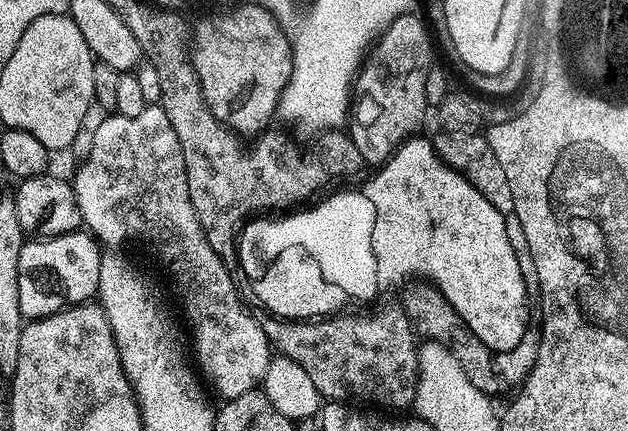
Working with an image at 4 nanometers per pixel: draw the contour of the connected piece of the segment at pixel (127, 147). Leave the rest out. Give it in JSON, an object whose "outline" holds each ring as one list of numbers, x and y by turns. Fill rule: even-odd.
{"outline":[[149,104,146,105,145,110,143,112,139,112,139,116,123,116,119,113,114,113,112,116,107,116,103,120,103,124,99,124,99,128,95,128,95,140,91,140,91,152,87,152,87,156,83,159,80,159,79,165,81,166,77,170,77,175,74,176,74,178,71,178,71,185,73,188,73,191,75,192,75,200,79,204,79,212,81,213,81,220,84,226,84,229,88,231,88,233,92,234,94,238,97,239,98,243,104,244,106,247,109,248,117,248,120,247,120,242,146,242,147,245,150,246,151,249,154,250,155,253,158,254,159,257,161,257,161,262,163,265,166,266,167,269,170,270,171,273,173,273,173,282,175,285,177,285,177,290,179,293,181,293,181,302,183,305,185,305,185,314,187,317,189,317,189,326,191,329,193,329,193,342,191,338,191,350,193,353,193,350,195,353,197,353,197,362,196,365,199,367,200,373,203,375,204,381,208,383,210,387,211,385,214,386,215,389,218,390,219,393,222,394,222,399,228,400,230,398,234,398,235,396,243,396,248,392,248,390,256,390,258,387,264,383,265,380,265,372,267,370,267,364,269,363,270,357,271,357,271,343,269,341,269,336,266,330,266,327,261,327,259,323,256,322,255,319,252,318,251,315,248,314,247,311,245,311,245,306,243,303,241,303,241,298,239,295,237,295,237,286,235,283,233,283,233,278,231,275,229,275,229,270,227,267,225,267,225,262,223,259,220,258,219,255,217,255,217,250,215,247,212,246,209,241,211,241,210,235,207,235,203,232,203,228,199,224,199,220,195,216,195,208,191,204,191,196,189,195,189,189,187,188,187,176,185,175,185,165,183,164,183,148,179,148,179,136,175,136,175,128,171,128,171,120,167,120,167,112,163,112,163,108,159,104]]}

